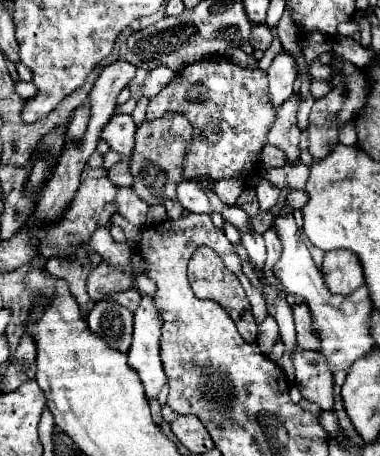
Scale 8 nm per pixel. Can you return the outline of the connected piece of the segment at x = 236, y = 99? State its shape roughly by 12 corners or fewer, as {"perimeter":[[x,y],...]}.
{"perimeter":[[228,58],[186,66],[146,118],[194,126],[184,178],[262,172],[268,78]]}

